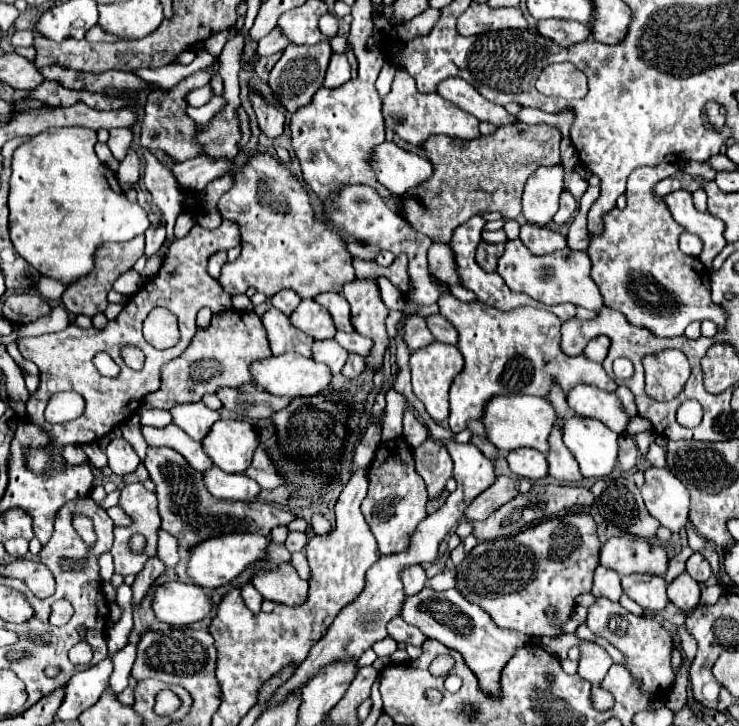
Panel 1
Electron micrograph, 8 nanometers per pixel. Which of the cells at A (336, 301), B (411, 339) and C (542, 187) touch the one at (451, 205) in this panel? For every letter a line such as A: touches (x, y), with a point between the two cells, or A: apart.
A: apart
B: apart
C: touches (528, 177)

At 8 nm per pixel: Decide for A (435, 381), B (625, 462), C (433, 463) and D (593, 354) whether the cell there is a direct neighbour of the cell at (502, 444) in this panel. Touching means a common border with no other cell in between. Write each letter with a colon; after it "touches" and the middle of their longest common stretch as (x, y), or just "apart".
A: apart
B: apart
C: apart
D: apart

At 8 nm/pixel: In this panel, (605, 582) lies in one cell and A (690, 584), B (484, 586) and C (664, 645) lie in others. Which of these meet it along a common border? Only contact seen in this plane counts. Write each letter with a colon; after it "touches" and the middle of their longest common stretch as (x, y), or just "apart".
A: apart
B: touches (592, 577)
C: touches (608, 598)

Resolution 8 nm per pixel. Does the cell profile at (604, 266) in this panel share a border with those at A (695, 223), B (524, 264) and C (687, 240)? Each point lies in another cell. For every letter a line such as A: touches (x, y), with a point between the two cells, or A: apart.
A: touches (671, 215)
B: touches (593, 279)
C: touches (682, 251)

